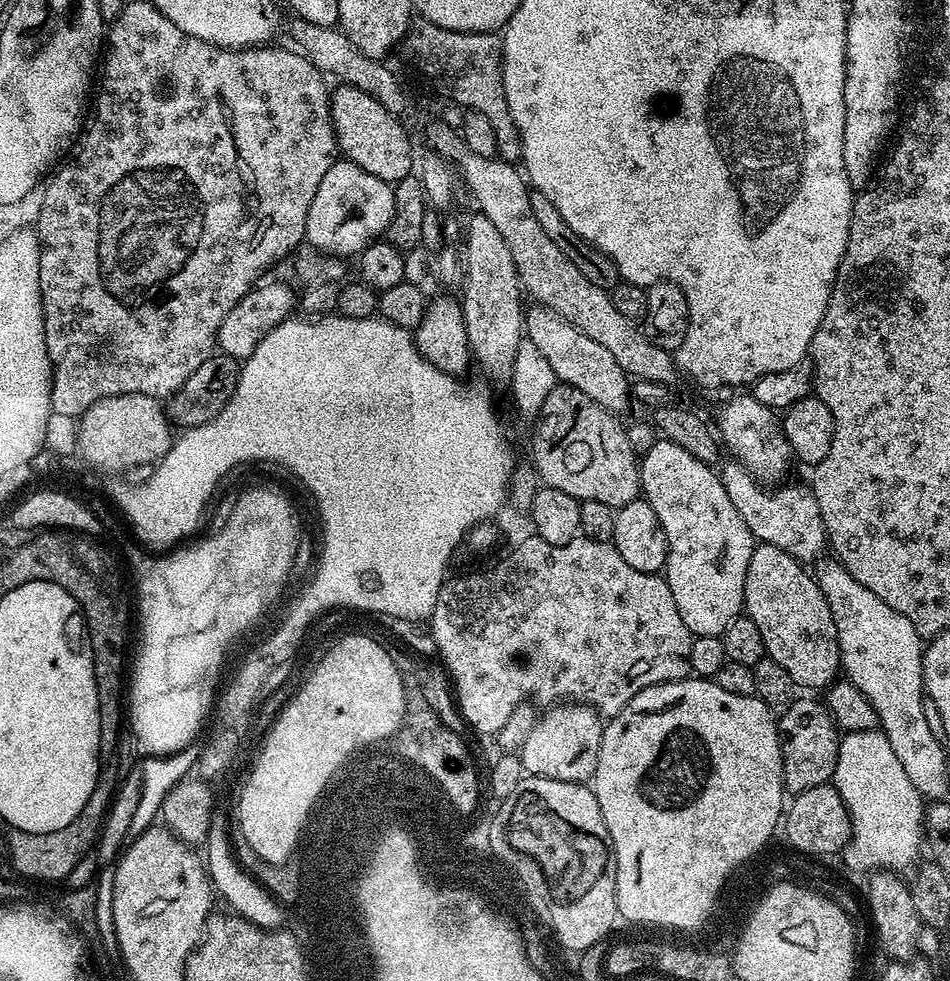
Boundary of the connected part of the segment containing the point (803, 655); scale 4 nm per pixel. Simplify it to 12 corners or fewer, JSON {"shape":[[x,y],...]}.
{"shape":[[757,543],[743,611],[801,689],[842,668],[815,575]]}

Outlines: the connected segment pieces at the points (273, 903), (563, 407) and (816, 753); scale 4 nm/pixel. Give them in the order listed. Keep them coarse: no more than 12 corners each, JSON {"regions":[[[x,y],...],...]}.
{"regions":[[[213,811],[204,843],[212,887],[261,928],[283,907],[233,851],[227,818]],[[557,383],[534,420],[539,483],[613,510],[641,495],[619,419]],[[793,699],[778,716],[785,793],[836,772],[842,733],[827,707]]]}

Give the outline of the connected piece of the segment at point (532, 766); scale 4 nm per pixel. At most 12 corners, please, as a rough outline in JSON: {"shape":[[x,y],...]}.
{"shape":[[560,702],[518,753],[530,776],[582,784],[598,766],[605,721]]}

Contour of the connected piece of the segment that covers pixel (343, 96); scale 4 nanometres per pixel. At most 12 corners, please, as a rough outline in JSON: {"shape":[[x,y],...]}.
{"shape":[[341,83],[330,96],[343,159],[395,182],[412,171],[401,121]]}

